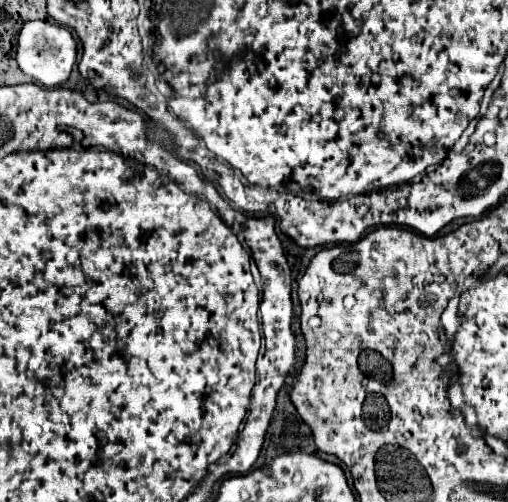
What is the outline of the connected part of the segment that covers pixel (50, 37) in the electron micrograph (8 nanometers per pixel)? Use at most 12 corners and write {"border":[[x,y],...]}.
{"border":[[28,21],[18,67],[44,87],[62,85],[76,63],[72,33]]}

